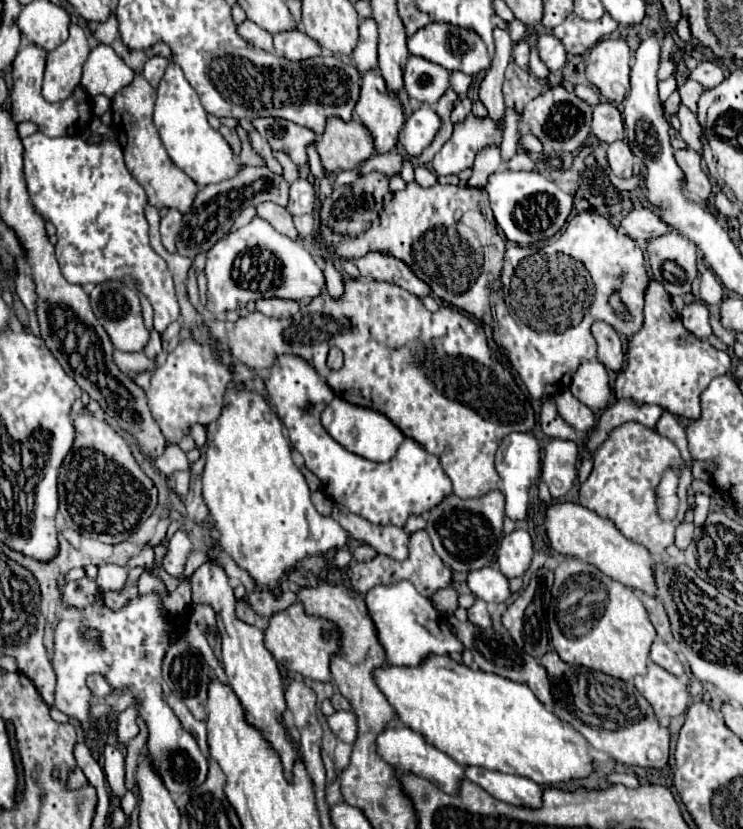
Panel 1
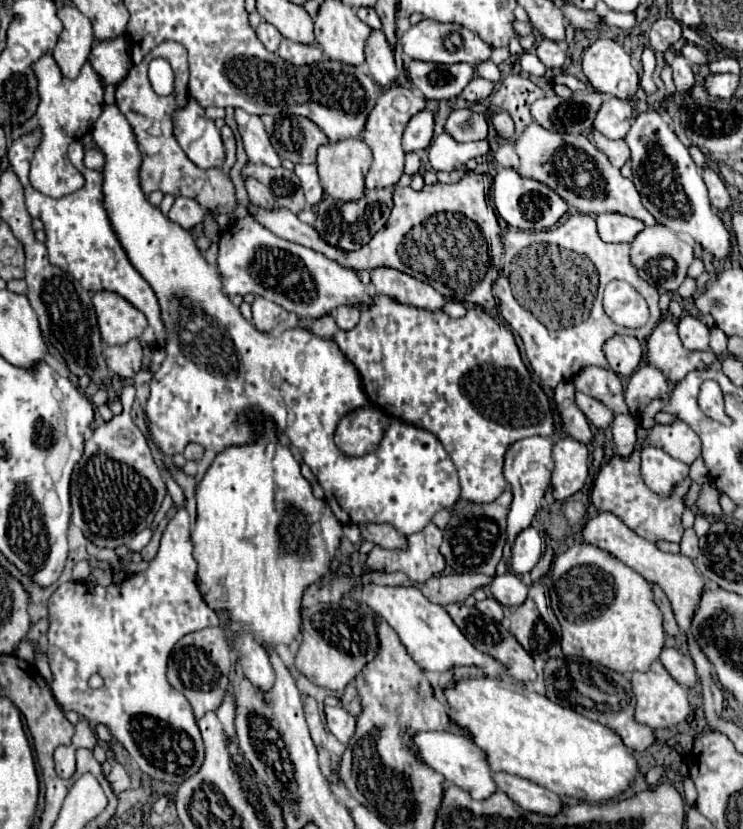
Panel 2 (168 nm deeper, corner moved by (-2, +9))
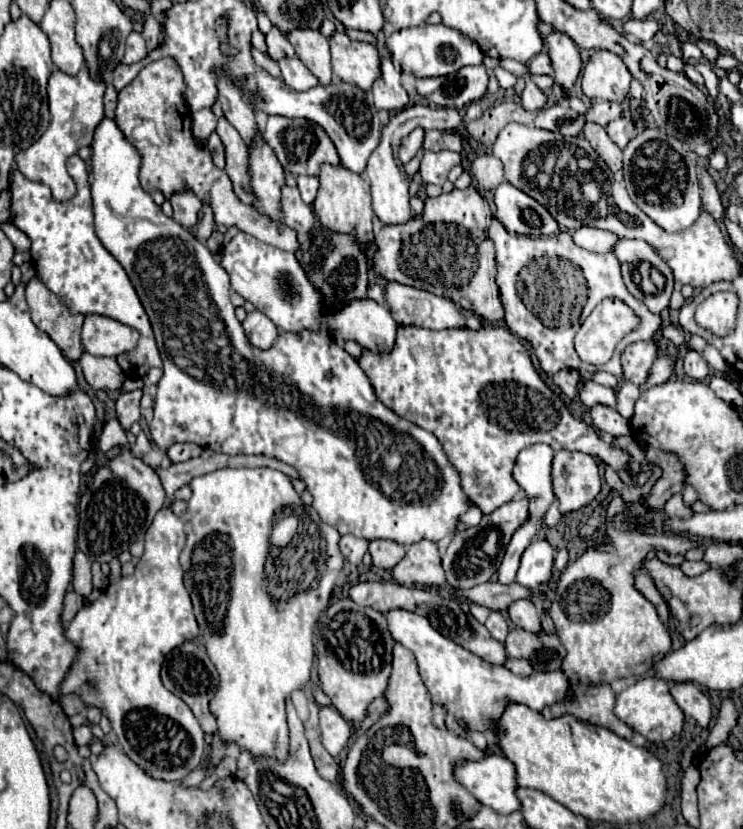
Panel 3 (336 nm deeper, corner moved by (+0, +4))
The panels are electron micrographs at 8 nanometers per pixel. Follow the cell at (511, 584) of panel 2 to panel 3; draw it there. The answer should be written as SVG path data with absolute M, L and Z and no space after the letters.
M526 598L526 600L514 600L508 606L506 612L508 612L510 620L516 626L520 626L520 628L530 630L530 632L540 632L542 630L540 616L538 616L538 612L536 612L536 608L534 608L534 604L532 604L530 598Z

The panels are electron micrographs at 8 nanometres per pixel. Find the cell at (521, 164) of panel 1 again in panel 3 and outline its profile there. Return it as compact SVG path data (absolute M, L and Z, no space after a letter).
M492 154L478 156L472 162L472 174L474 174L476 186L480 190L494 190L498 184L504 182L502 162L496 156L492 156Z

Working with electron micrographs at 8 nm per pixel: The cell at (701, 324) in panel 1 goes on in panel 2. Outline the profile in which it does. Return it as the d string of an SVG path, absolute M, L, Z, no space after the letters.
M688 315L680 321L678 331L680 331L680 339L688 351L708 351L710 329L706 327L704 321Z

